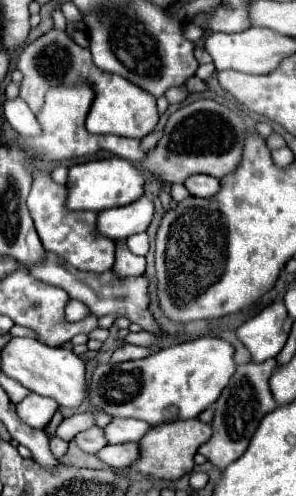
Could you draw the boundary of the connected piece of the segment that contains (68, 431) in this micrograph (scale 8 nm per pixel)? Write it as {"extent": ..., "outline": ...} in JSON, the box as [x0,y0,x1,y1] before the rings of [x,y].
{"extent":[57,415,85,441],"outline":[[[73,415],[73,417],[63,419],[63,423],[57,427],[57,437],[65,439],[65,441],[71,441],[83,429],[85,429],[85,425],[83,425],[81,415]]]}

